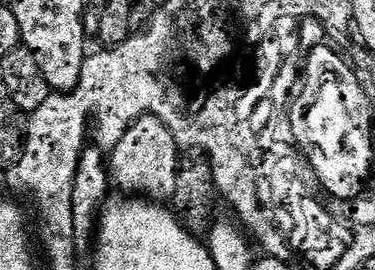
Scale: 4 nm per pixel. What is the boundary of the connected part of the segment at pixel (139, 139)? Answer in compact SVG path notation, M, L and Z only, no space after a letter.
M145 114L137 119L121 136L109 154L109 177L127 196L142 196L147 200L171 200L181 167L181 149L174 142L169 128L155 114Z

